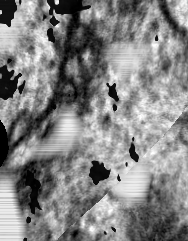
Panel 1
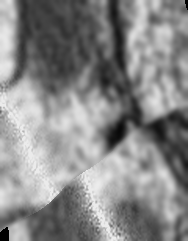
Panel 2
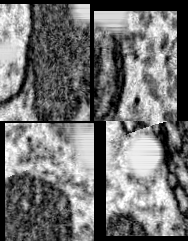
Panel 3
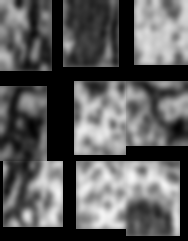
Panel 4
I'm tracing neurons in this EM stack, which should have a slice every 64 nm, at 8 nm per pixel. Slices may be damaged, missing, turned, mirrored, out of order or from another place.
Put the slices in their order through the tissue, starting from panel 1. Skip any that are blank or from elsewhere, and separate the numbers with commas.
1, 4, 2, 3

